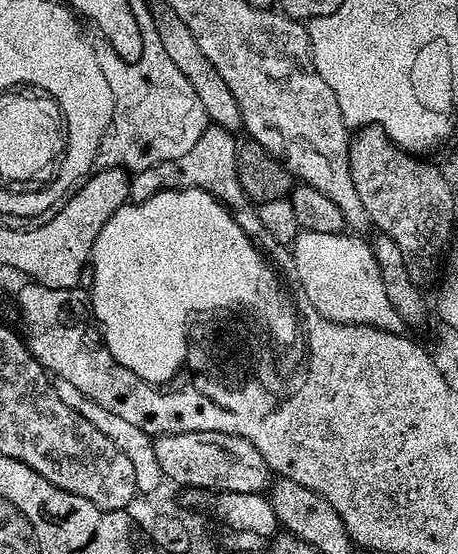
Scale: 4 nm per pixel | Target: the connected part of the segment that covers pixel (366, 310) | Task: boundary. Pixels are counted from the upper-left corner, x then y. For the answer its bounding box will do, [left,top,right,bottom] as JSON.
[291,229,406,333]

